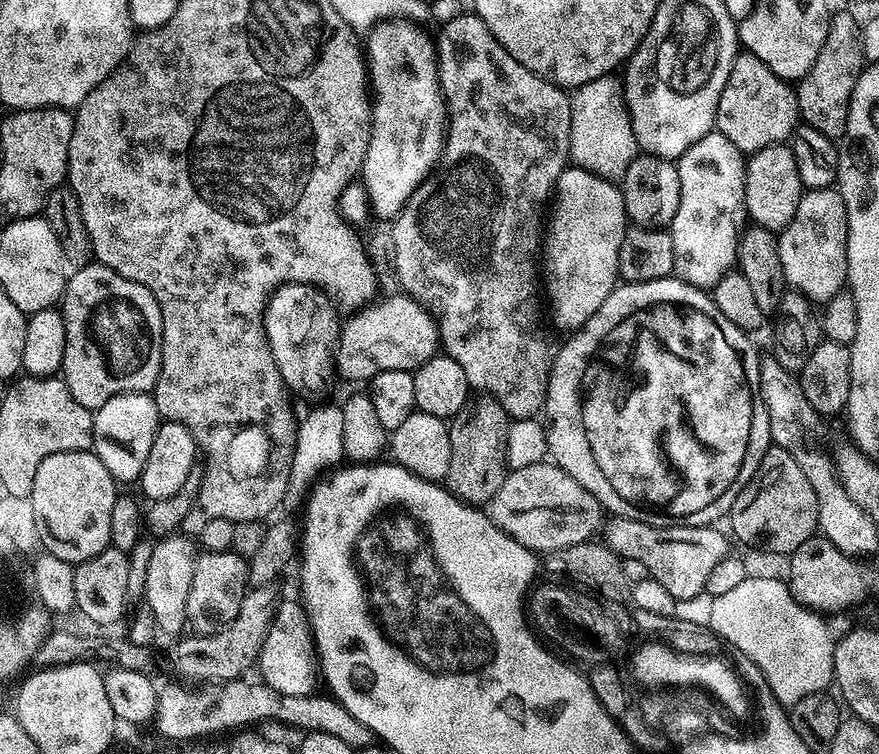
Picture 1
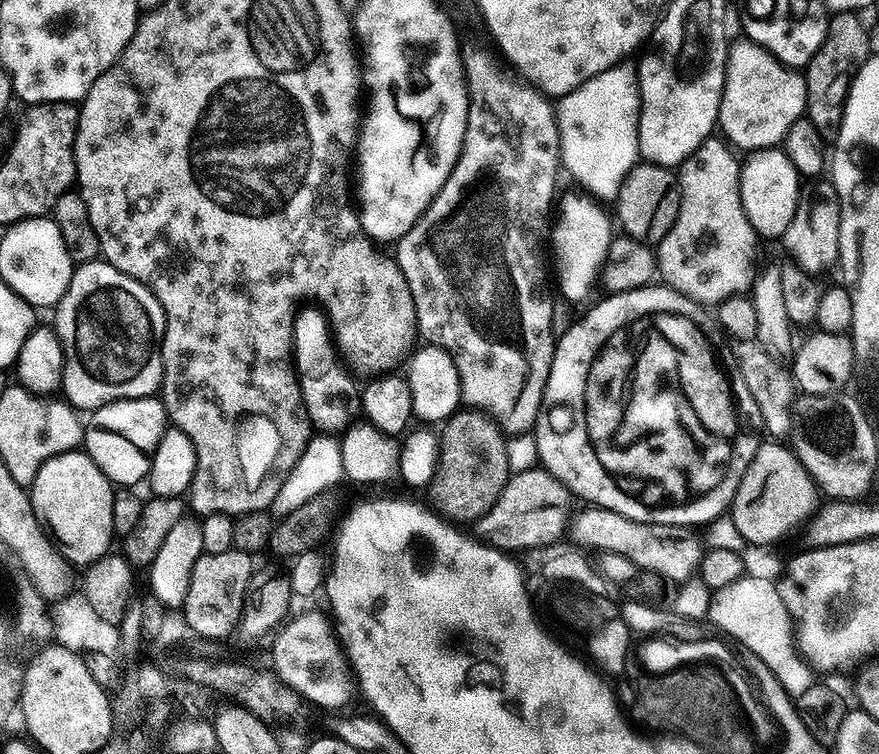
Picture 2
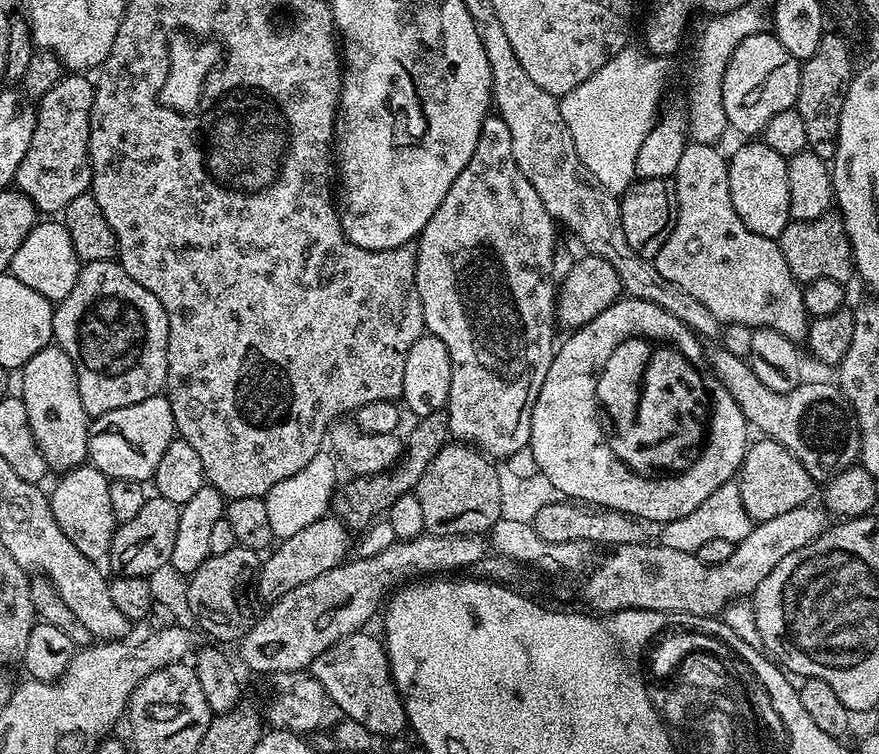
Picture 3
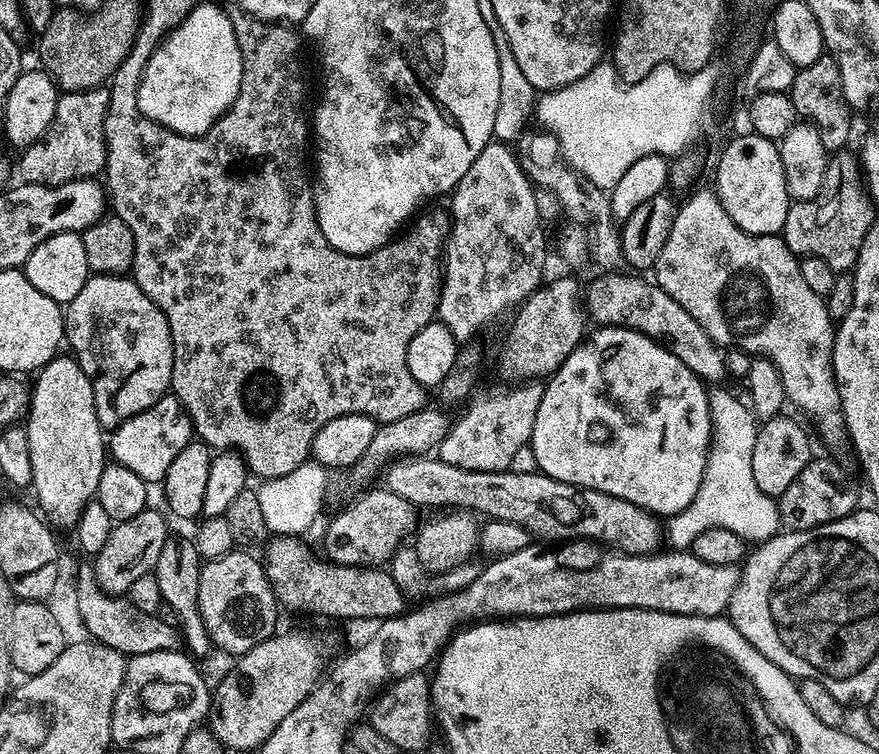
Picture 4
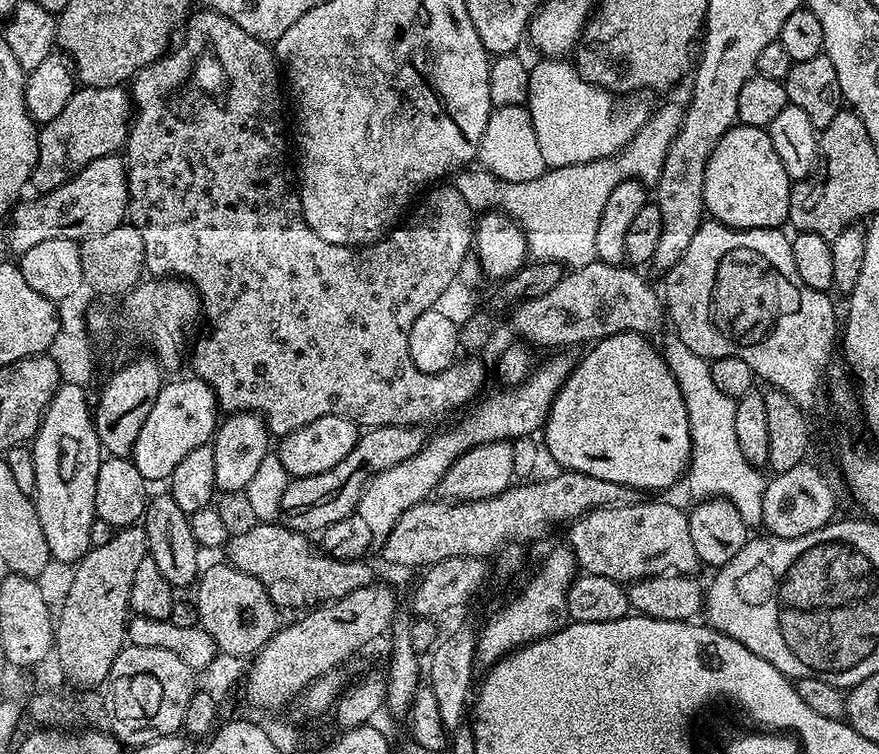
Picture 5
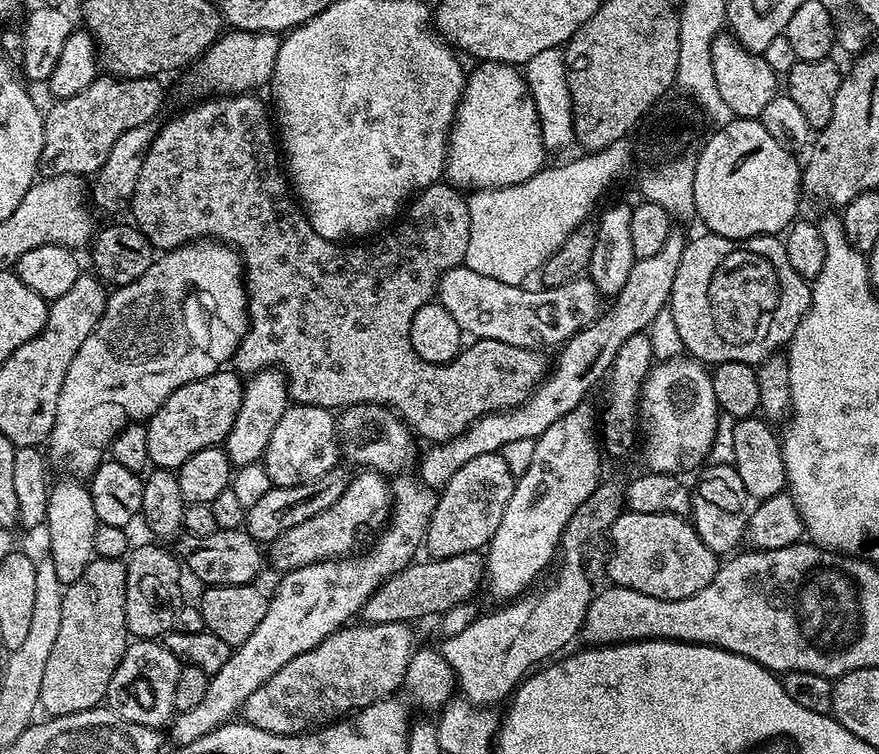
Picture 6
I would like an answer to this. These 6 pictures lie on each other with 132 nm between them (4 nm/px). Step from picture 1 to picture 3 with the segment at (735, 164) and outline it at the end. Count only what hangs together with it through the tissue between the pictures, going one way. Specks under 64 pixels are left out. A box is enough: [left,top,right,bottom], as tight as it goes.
[654,142,809,342]

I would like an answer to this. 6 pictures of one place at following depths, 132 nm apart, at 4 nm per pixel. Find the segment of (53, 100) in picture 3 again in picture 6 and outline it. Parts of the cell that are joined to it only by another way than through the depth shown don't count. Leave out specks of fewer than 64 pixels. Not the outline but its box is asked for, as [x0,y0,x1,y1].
[40,74,164,177]

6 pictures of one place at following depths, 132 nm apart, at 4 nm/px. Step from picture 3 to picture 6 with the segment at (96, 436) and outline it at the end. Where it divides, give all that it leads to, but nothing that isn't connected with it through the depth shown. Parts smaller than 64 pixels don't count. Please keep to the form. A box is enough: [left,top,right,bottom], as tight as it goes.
[146,370,244,470]

